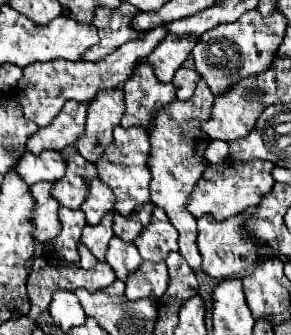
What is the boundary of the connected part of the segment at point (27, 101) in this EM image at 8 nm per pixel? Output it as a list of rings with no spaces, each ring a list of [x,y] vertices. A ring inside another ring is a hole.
[[[155,27],[149,29],[149,35],[141,39],[141,43],[125,43],[125,47],[119,47],[113,55],[91,63],[91,61],[67,61],[67,59],[53,59],[53,61],[37,61],[31,63],[29,67],[23,69],[23,79],[21,79],[21,89],[17,89],[17,101],[23,109],[23,117],[31,119],[39,127],[47,127],[47,123],[61,111],[63,103],[69,99],[75,101],[93,101],[99,91],[105,89],[115,89],[129,79],[129,71],[133,71],[133,63],[141,59],[141,55],[147,55],[157,47],[157,43],[167,35],[165,27]]]

